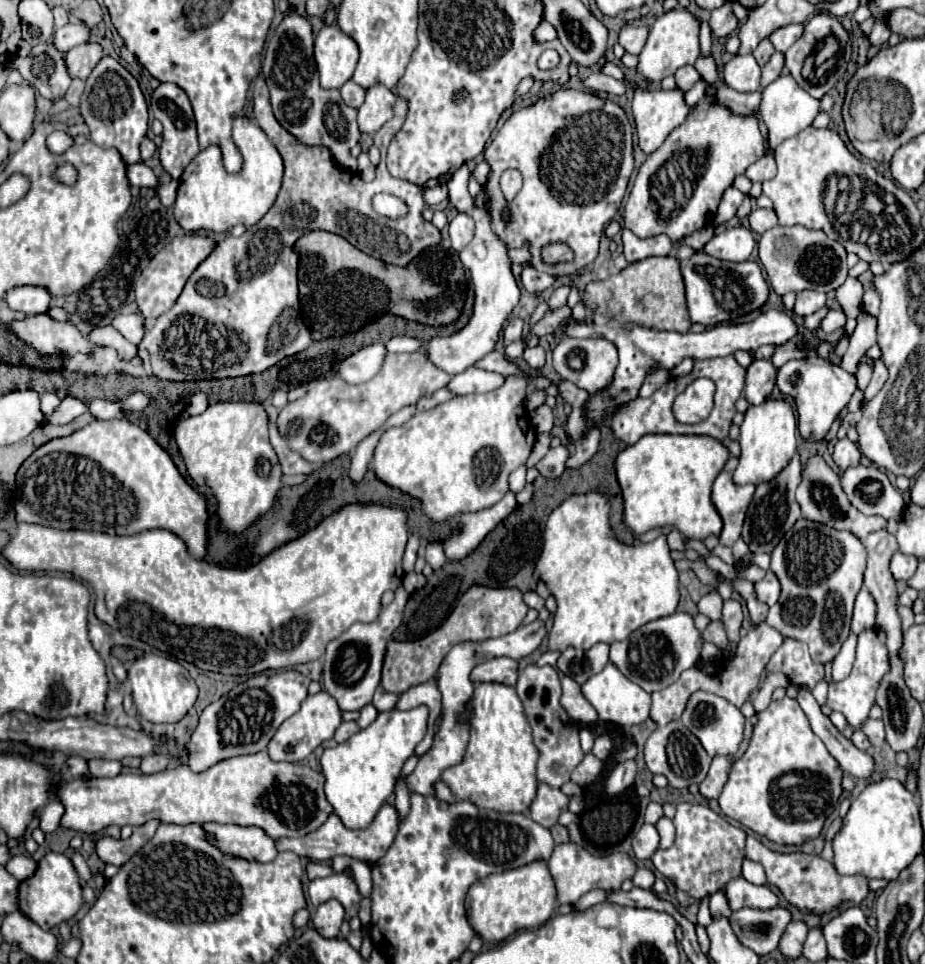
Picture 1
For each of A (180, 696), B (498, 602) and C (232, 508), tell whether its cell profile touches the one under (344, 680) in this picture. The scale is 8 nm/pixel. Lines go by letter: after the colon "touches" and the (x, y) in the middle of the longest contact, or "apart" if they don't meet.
A: apart
B: touches (382, 662)
C: apart

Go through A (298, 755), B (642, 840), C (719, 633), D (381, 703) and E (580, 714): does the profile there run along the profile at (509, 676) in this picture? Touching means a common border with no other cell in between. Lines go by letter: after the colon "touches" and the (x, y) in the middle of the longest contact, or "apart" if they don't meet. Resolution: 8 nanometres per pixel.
A: apart
B: apart
C: apart
D: apart
E: apart

